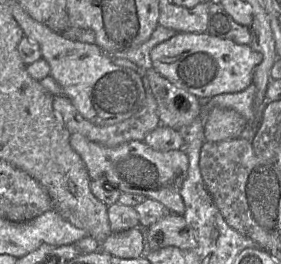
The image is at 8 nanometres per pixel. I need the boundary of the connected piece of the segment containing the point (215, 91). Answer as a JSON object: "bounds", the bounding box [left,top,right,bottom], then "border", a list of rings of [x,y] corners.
{"bounds":[150,32,261,100],"border":[[[207,32],[177,33],[156,45],[151,50],[150,57],[154,70],[199,100],[245,90],[253,82],[255,69],[261,62],[260,54],[249,45],[239,45]]]}

